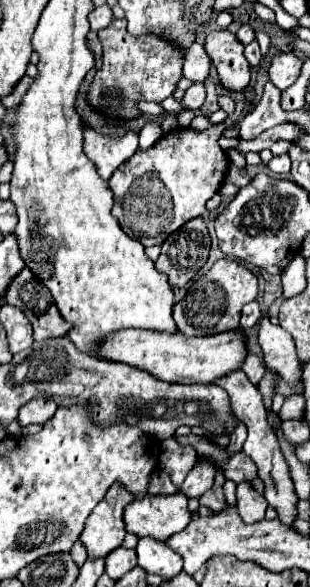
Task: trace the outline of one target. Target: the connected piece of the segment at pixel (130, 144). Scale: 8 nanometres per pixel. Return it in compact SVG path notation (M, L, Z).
M82 121L82 133L84 153L96 165L96 171L104 181L110 181L110 175L138 149L138 131L126 131L120 137L110 137Z

